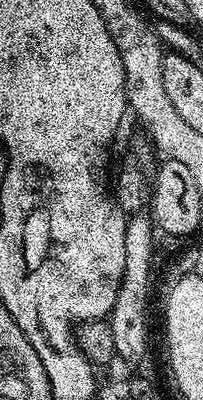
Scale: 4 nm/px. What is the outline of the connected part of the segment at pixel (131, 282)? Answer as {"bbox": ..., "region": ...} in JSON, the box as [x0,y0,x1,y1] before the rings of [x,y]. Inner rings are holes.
{"bbox":[108,214,154,362],"region":[[[136,214],[126,230],[126,268],[114,302],[108,325],[114,334],[116,356],[129,362],[140,360],[148,352],[148,295],[152,292],[152,232],[154,225],[147,215]]]}

